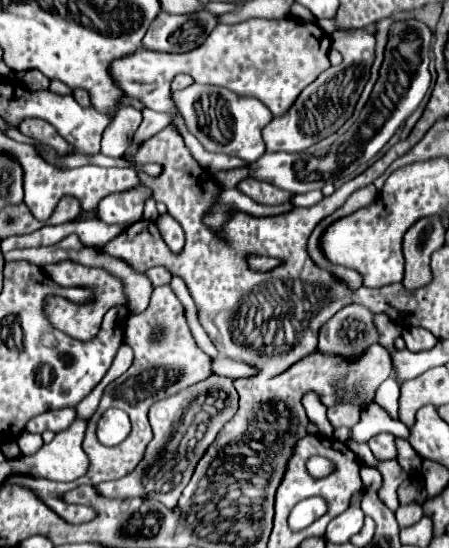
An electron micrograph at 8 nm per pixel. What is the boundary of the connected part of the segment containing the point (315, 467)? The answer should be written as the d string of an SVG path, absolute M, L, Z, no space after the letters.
M313 456L307 461L307 471L314 478L322 478L325 477L333 470L335 470L335 466L333 462L327 460L327 458L323 458L321 456Z

